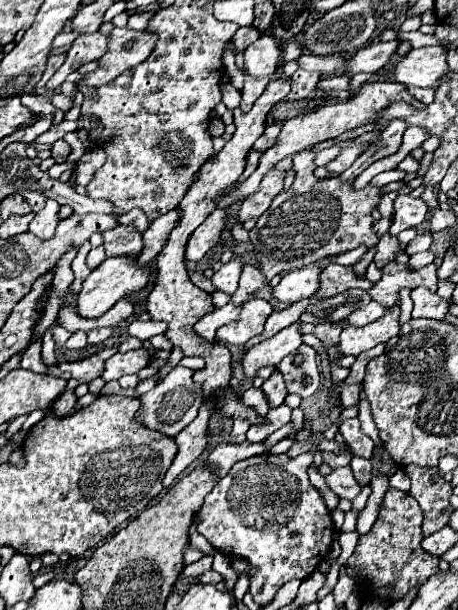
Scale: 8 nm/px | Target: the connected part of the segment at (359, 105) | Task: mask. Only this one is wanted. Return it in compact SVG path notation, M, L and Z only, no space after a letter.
M366 82L348 102L340 102L340 104L328 104L328 106L322 106L320 110L316 112L310 112L310 114L302 114L302 116L296 116L296 118L290 118L286 122L282 122L282 130L280 130L280 136L278 136L278 142L274 146L270 146L268 150L264 150L260 154L260 164L258 168L252 172L250 178L246 178L238 188L234 188L232 192L224 194L222 198L218 198L218 206L220 208L226 208L230 204L234 204L236 200L244 200L246 196L254 194L258 190L258 184L260 180L264 178L264 174L276 166L278 160L282 160L284 156L288 154L296 154L298 150L310 146L310 144L316 144L316 142L322 142L322 140L330 140L330 138L338 138L342 132L346 130L354 130L358 128L362 122L370 122L372 118L376 118L376 114L384 108L384 106L390 106L392 102L408 102L412 104L414 108L422 108L424 104L420 100L416 100L408 88L400 82Z

